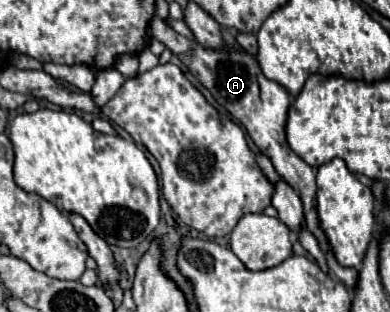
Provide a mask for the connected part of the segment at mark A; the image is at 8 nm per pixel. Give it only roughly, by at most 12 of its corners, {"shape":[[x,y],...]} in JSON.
{"shape":[[153,17],[169,47],[265,153],[303,201],[305,225],[349,289],[319,225],[315,169],[287,145],[289,93],[249,53],[205,49]]}

